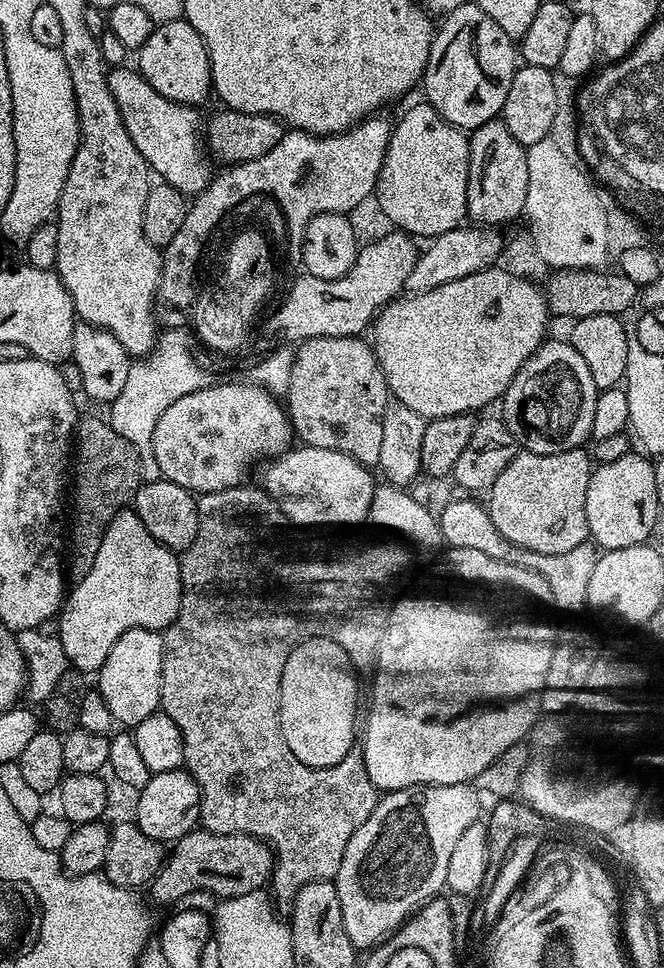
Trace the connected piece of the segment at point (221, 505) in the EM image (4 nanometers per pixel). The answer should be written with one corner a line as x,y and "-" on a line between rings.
241,486
217,492
206,492
196,501
198,534
194,538
194,542
190,542
188,549
179,557
180,581
182,582
180,609
174,622
162,632
164,657
162,658
160,708
166,714
170,714
170,718
174,718
174,722
178,725
178,730
182,730
186,770
194,777
200,788
200,824
203,831
218,834
246,834
263,840
274,853
274,867
270,881
271,895
277,905
288,906
295,901
296,893
310,882
335,881
338,866
342,866
342,854
346,850
346,842
350,842
350,838
354,838
354,830
358,830
358,826
362,826
362,822
366,822
366,818
370,818
378,799
378,790
364,765
363,755
351,754
329,768
311,768
303,765
291,753
283,740
279,724
280,675
291,651
303,640
310,639
312,636
325,636
340,643
346,650
346,654
352,659
352,665
356,670
361,673
371,673
375,669
378,650
382,646
382,638
386,634
388,615
392,613
393,603
398,596
396,591
399,590
400,583
403,582
404,575
407,574
408,567
412,564
413,553
396,538
364,540
361,544
340,544
337,548
312,548
309,552
303,552
300,549
299,538
292,533
293,525
284,515
283,510
276,505
273,496
265,492
263,487
248,487

